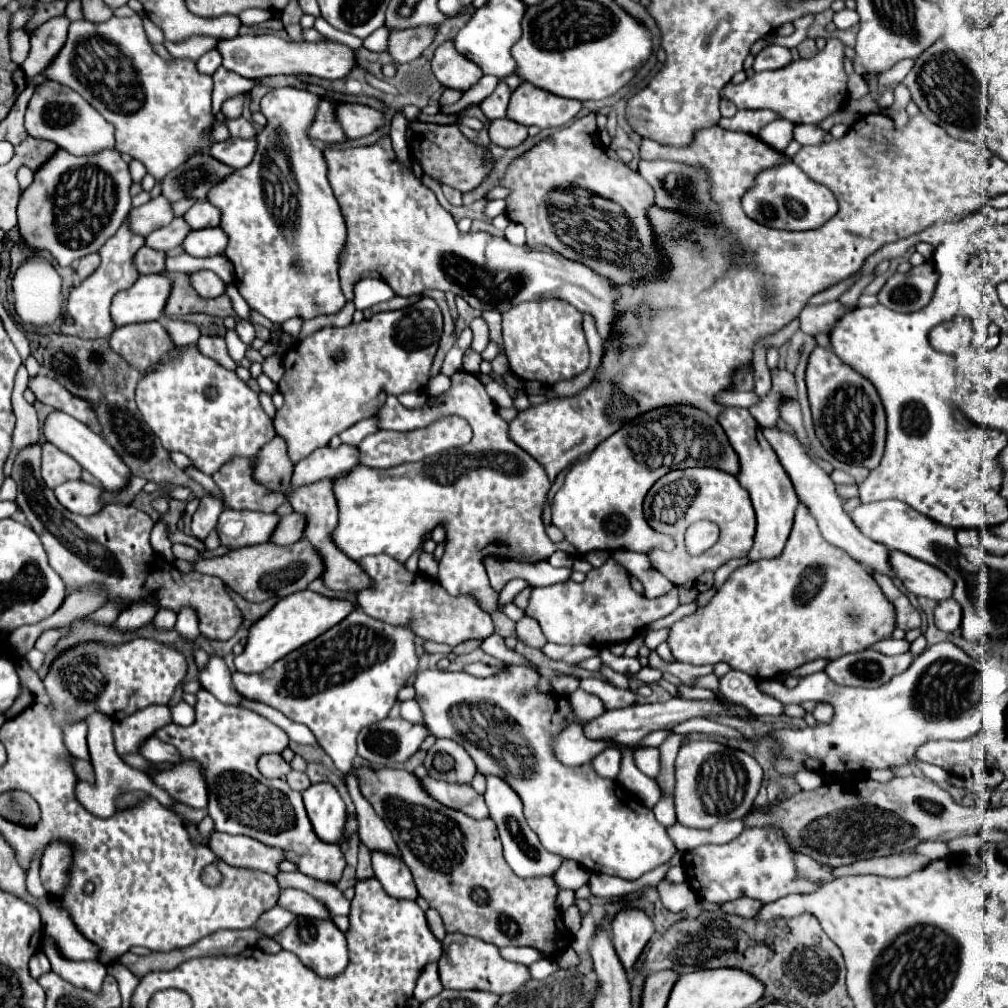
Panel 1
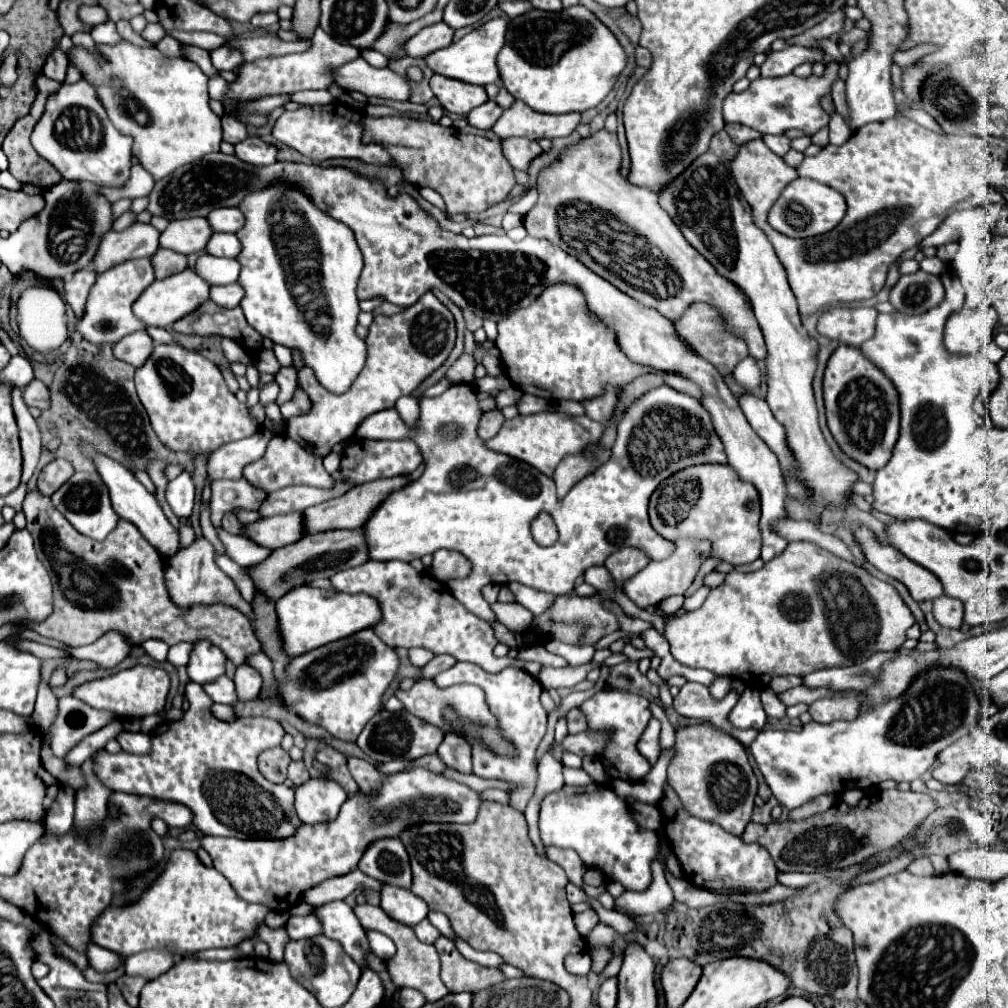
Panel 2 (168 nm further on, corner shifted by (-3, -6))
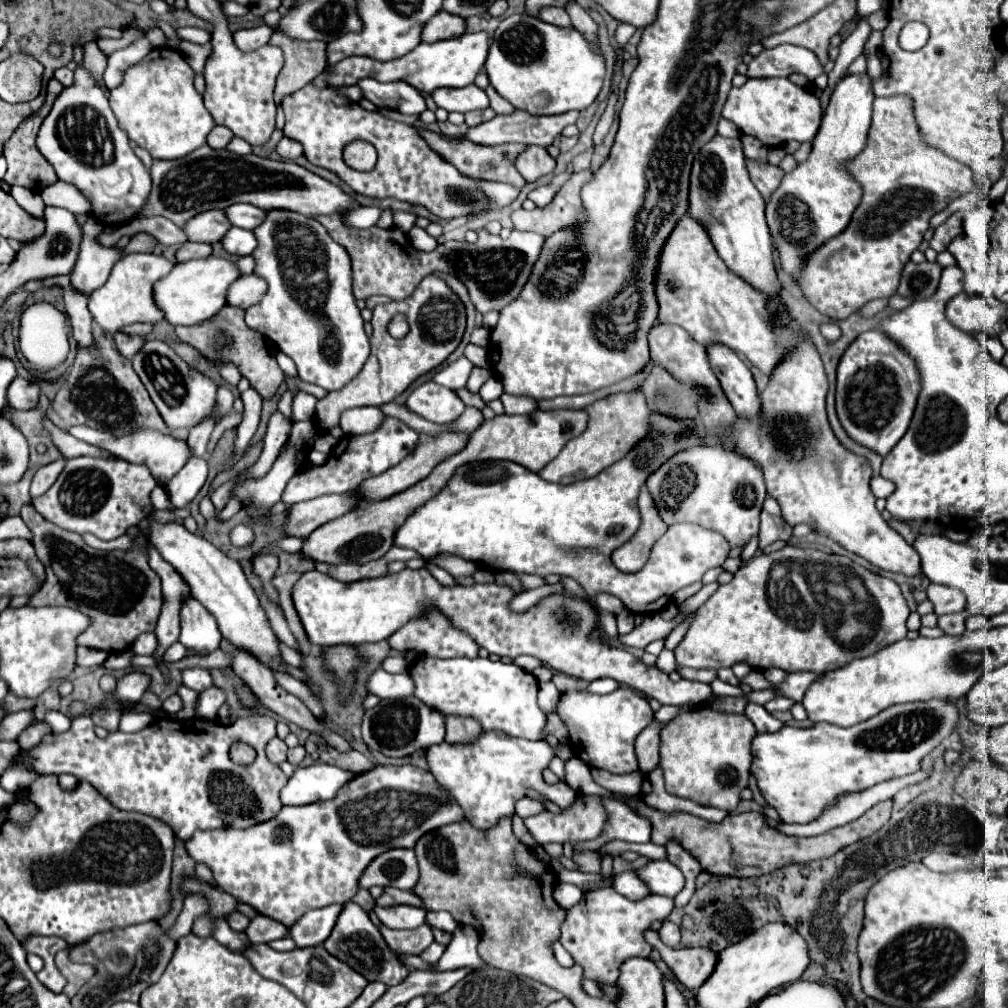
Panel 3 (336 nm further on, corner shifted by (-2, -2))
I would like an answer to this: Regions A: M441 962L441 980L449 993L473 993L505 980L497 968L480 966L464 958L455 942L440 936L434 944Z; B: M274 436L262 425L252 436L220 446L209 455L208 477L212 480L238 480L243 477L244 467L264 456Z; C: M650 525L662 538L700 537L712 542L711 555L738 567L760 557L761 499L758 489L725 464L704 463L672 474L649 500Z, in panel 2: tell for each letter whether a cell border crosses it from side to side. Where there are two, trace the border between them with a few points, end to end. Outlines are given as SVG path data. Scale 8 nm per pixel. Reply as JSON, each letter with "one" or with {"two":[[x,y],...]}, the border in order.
{"A":"one","B":"one","C":"one"}

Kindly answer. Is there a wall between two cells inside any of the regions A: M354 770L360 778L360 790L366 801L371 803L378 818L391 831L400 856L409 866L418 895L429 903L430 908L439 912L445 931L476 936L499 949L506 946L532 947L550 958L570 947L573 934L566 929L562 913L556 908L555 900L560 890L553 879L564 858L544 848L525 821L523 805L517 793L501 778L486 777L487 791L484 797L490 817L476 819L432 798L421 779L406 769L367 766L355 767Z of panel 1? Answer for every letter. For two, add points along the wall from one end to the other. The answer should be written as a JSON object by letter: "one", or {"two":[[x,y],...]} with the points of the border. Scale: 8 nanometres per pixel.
{"A":{"two":[[491,817],[501,843],[501,855],[509,868],[517,876],[524,878],[552,877]]}}

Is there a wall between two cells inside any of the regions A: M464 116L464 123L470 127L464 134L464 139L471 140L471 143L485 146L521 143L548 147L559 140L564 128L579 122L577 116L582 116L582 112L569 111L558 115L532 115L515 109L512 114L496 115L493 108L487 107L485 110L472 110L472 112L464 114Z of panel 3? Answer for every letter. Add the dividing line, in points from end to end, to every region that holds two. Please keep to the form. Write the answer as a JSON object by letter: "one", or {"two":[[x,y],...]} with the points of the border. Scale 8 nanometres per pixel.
{"A":{"two":[[496,115],[491,119],[470,127]]}}

